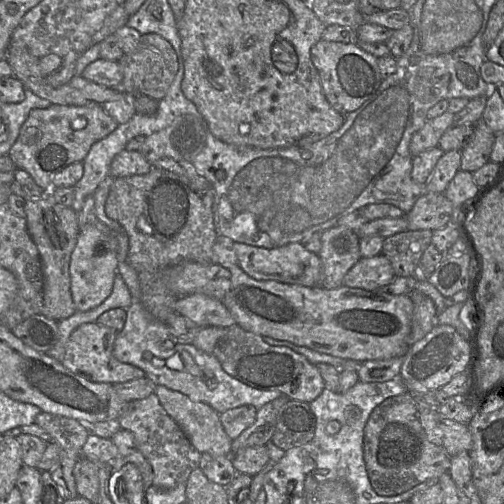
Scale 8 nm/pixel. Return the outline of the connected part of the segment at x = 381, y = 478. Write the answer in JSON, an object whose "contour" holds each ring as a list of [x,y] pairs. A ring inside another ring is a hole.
{"contour":[[[406,391],[406,393],[404,394],[392,396],[385,399],[383,402],[381,402],[372,410],[364,427],[363,460],[365,463],[370,484],[377,495],[395,496],[403,492],[406,492],[409,489],[413,488],[414,486],[427,480],[437,480],[443,473],[448,472],[448,469],[450,468],[451,457],[448,455],[445,448],[443,447],[442,440],[440,438],[440,430],[437,428],[433,419],[430,416],[429,411],[431,408],[433,407],[431,407],[425,401],[416,402],[415,398],[413,397],[413,394],[410,393],[409,391]]]}

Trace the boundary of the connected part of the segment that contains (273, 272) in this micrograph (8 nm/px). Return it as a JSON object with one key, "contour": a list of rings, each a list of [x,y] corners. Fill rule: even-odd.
{"contour":[[[234,242],[234,249],[238,258],[237,264],[246,274],[256,280],[273,280],[306,287],[318,286],[320,283],[321,260],[318,254],[306,250],[300,242],[272,249]]]}

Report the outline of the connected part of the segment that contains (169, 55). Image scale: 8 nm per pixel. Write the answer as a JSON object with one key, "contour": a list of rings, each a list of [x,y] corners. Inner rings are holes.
{"contour":[[[156,33],[142,34],[137,50],[130,54],[123,54],[118,62],[123,72],[120,90],[156,100],[165,97],[178,71],[178,58],[173,46]]]}

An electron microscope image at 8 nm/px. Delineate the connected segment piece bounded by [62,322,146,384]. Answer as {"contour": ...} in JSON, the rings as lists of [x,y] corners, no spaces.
{"contour":[[[97,322],[80,325],[71,333],[66,343],[62,365],[92,382],[115,384],[145,377],[142,369],[122,363],[114,357],[113,346],[117,333],[114,329]]]}

